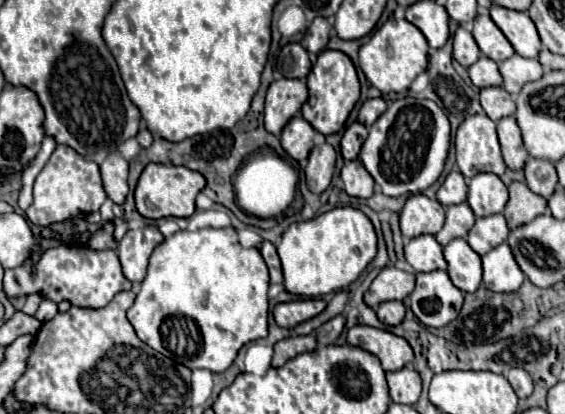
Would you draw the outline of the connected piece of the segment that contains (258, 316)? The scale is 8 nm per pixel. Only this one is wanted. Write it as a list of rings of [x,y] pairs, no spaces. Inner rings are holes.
[[[207,227],[197,231],[185,229],[177,231],[159,247],[155,247],[149,259],[147,277],[139,287],[137,301],[127,311],[127,319],[143,343],[173,359],[175,363],[183,363],[189,369],[205,367],[213,373],[221,373],[235,361],[239,349],[245,343],[267,337],[267,287],[269,271],[259,249],[241,247],[233,227]]]

